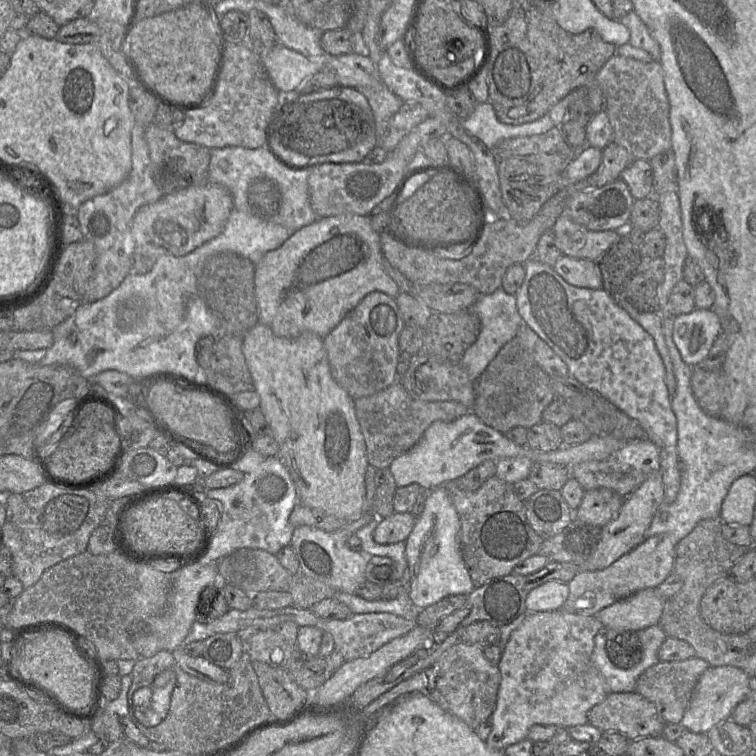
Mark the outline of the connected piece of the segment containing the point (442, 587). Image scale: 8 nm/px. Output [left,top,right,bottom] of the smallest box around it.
[405,486,475,609]

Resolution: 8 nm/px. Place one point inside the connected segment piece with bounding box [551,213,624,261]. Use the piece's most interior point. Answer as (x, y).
(574, 240)

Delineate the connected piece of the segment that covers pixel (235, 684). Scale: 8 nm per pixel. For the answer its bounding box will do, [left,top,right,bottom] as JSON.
[128,647,272,754]

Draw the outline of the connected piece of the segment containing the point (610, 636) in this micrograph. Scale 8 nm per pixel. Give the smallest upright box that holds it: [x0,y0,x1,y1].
[603,629,643,669]

